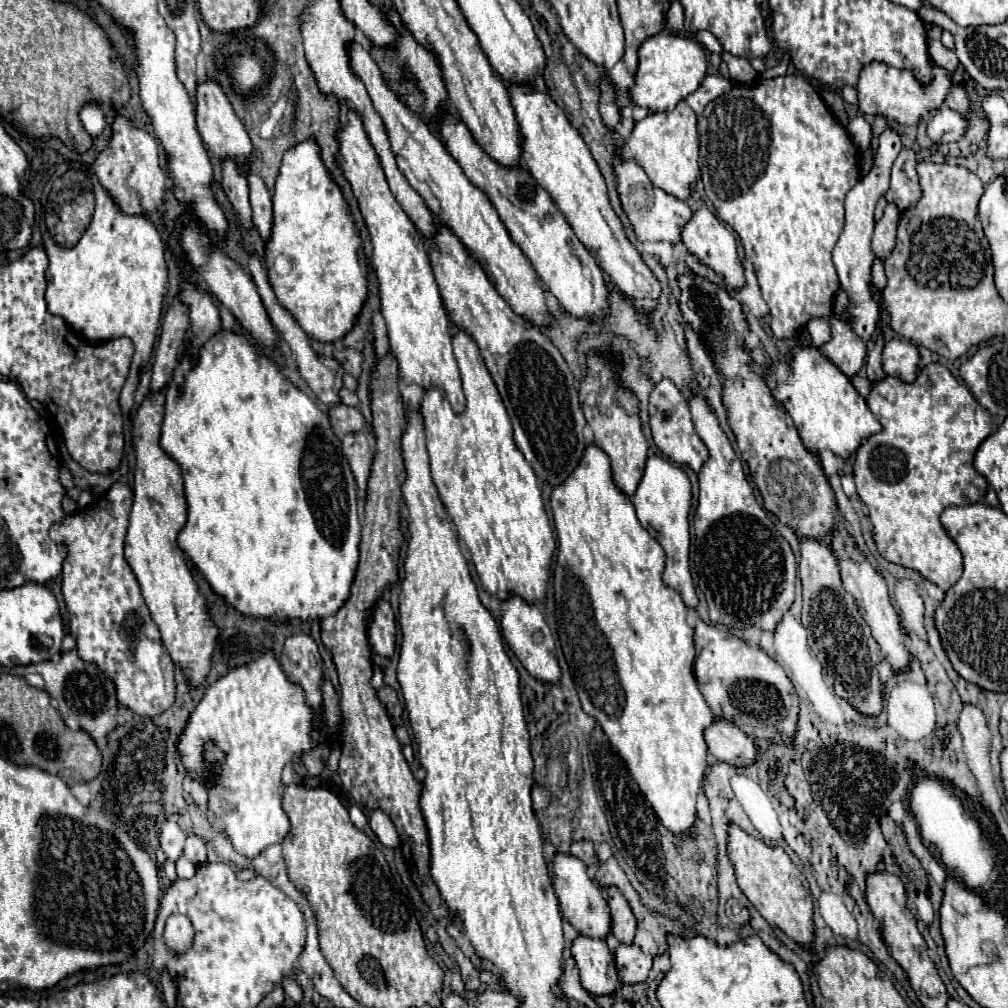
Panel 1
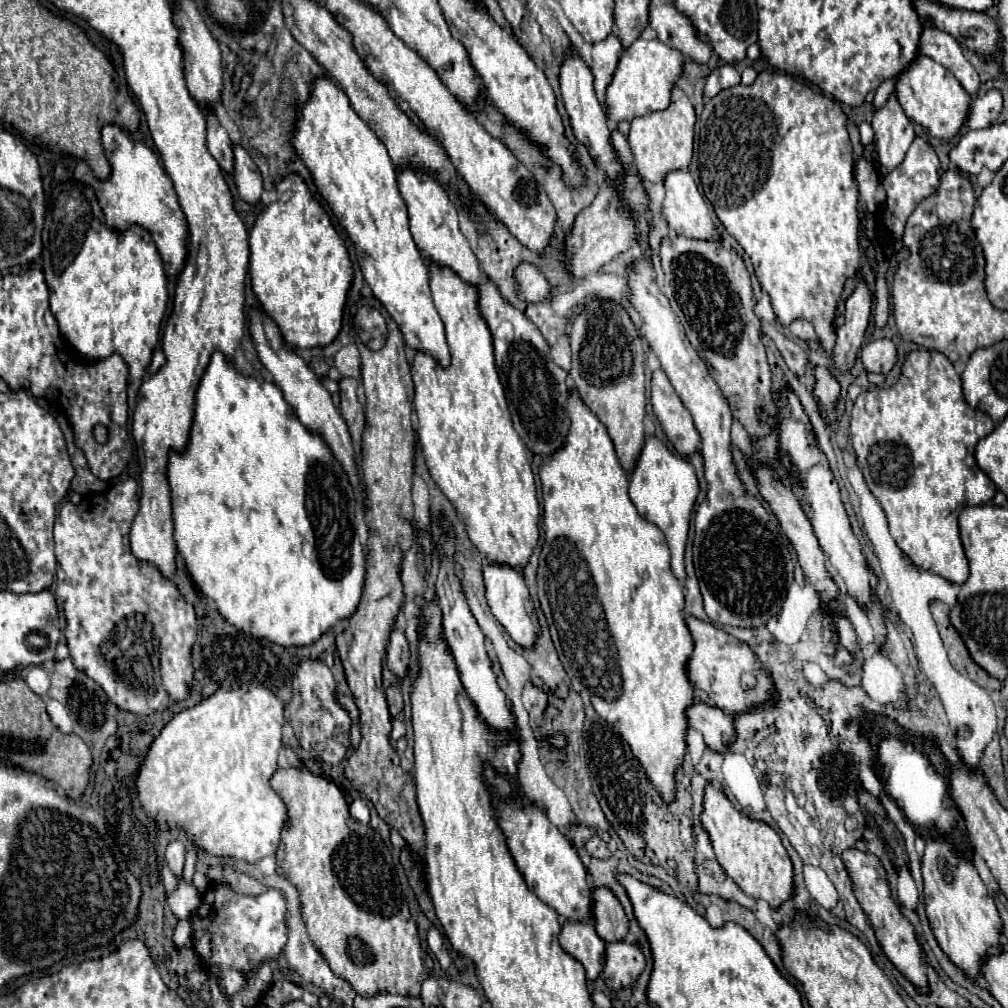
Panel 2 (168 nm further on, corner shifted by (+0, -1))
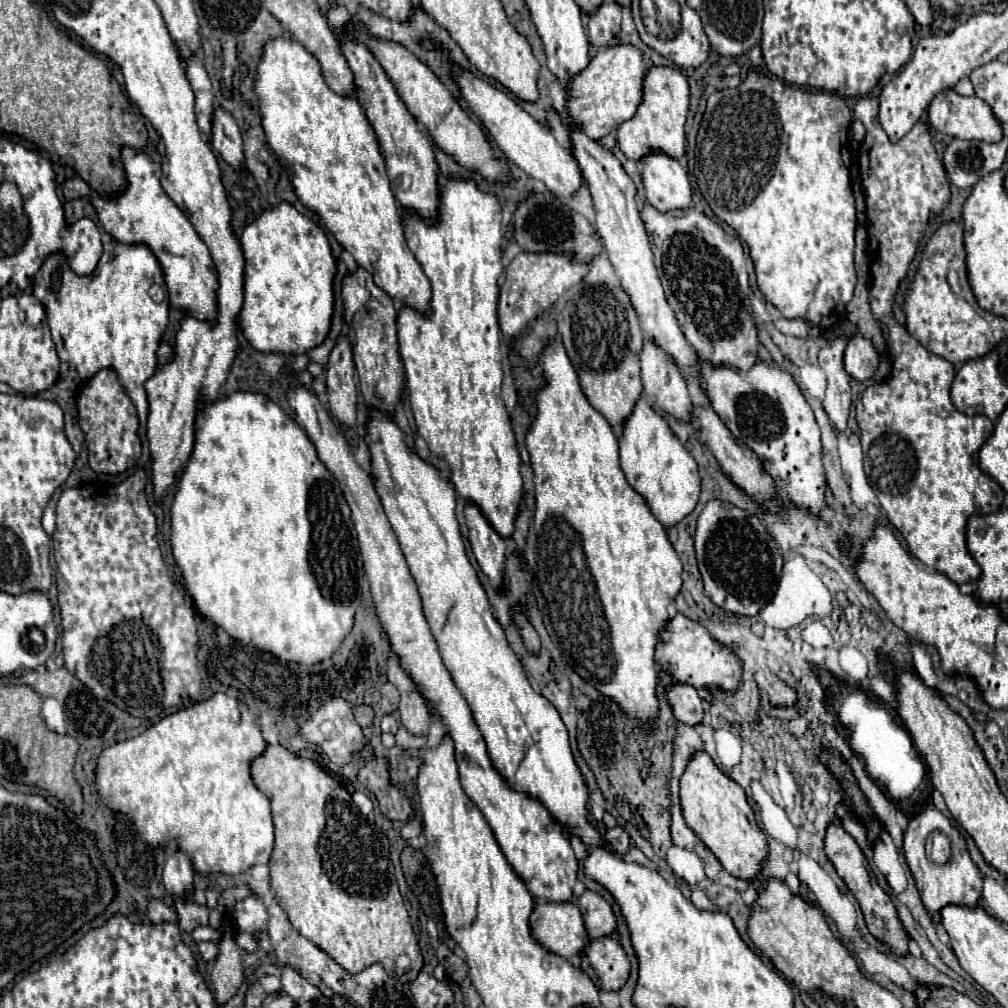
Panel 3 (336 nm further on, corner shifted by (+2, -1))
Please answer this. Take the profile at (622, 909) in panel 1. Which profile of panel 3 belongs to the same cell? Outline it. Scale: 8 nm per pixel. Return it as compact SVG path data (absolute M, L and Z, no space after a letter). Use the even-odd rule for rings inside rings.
M586 890L580 898L578 898L578 906L580 912L584 916L584 924L586 930L590 934L590 938L602 938L602 936L610 936L616 932L616 916L612 906L596 892Z

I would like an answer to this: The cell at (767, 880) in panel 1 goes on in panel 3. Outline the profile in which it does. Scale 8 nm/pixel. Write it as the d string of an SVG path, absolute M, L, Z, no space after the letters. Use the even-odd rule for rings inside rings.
M698 752L688 764L680 780L680 804L686 824L698 834L698 838L712 850L712 854L734 878L758 878L768 858L766 834L758 826L744 790L724 772L720 772L706 752Z

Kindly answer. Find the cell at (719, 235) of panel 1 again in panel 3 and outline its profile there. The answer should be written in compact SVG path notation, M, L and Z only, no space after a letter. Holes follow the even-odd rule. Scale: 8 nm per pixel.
M650 152L642 160L642 180L646 198L658 212L694 208L690 182L678 160L662 152Z

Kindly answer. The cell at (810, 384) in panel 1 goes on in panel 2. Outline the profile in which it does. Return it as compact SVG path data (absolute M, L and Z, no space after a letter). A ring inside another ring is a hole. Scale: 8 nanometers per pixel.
M816 366L816 388L814 388L814 396L818 400L818 408L822 412L826 412L828 420L834 420L834 402L840 394L840 384L836 382L836 378L832 376L830 370Z

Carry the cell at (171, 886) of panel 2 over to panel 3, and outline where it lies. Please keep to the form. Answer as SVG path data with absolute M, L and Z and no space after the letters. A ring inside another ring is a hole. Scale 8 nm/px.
M174 901L174 904L177 907L179 925L183 931L190 934L196 927L209 924L209 910L206 906L182 901Z

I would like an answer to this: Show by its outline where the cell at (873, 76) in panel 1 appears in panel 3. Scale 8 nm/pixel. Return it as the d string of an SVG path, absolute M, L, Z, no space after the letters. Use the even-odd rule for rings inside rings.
M944 90L942 94L936 94L934 100L928 106L928 122L940 130L946 136L962 138L962 140L982 140L982 142L998 142L1002 138L1000 122L992 116L990 106L980 100L978 96L960 96L958 92Z

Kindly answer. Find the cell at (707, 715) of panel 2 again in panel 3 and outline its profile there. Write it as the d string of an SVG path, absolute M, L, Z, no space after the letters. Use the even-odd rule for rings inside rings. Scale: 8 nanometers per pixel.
M676 684L668 688L666 696L676 720L688 726L696 726L698 722L704 722L704 700L698 696L698 690L694 686Z

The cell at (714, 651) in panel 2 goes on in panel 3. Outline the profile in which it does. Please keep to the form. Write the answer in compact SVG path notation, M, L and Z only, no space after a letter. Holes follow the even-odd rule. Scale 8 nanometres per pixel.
M676 614L668 622L668 628L662 634L662 644L656 646L656 662L678 684L690 684L694 688L734 692L742 682L742 660L738 654L712 638L706 626L686 618L684 614Z

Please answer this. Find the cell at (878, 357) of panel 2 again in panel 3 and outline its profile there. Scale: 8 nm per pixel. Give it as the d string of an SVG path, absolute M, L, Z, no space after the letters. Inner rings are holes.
M864 336L850 338L844 352L844 366L852 378L860 382L872 378L874 372L878 370L878 364L880 364L880 356L868 338Z

